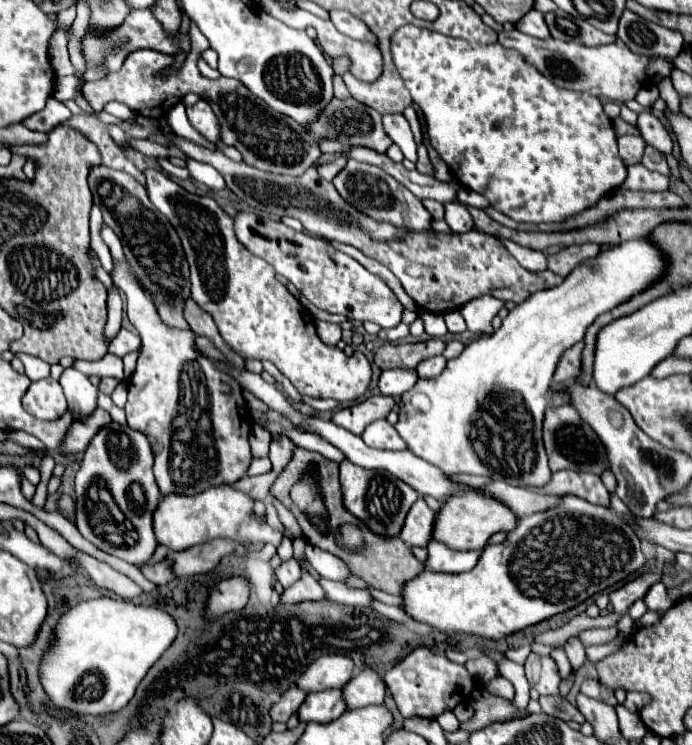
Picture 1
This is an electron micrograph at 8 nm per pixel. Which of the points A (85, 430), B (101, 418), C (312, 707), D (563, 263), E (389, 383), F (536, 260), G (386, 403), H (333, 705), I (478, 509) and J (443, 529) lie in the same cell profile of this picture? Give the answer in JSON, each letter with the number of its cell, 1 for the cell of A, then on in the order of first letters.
{"A":1,"B":1,"C":2,"D":3,"E":4,"F":5,"G":6,"H":2,"I":7,"J":7}

